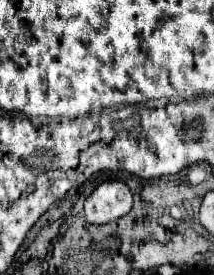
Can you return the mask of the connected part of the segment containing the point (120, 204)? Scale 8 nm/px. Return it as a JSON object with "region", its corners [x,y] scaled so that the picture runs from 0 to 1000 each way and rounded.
{"region":[[[565,658],[472,665],[397,731],[397,796],[425,818],[500,818],[593,782],[621,745],[603,680]]]}

